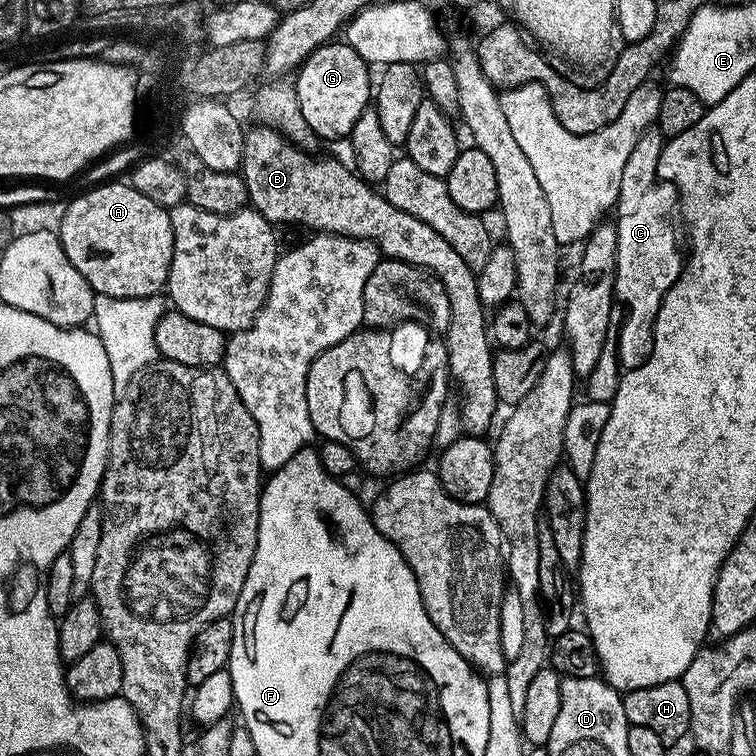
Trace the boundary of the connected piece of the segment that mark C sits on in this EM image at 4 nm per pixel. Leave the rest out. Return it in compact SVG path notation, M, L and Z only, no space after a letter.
M651 128L634 144L622 170L622 183L614 209L618 234L615 299L628 312L625 310L617 331L617 355L621 367L626 370L644 364L653 353L657 312L670 286L681 276L683 268L684 256L676 244L674 224L679 196L676 187L668 181L661 181L657 174L658 159L665 143L666 138L660 130Z

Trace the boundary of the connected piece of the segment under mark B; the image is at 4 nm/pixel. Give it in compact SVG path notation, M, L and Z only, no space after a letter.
M255 126L244 133L244 153L239 166L239 173L244 177L248 202L262 218L266 218L273 226L279 224L301 224L304 228L312 228L313 233L329 232L335 236L349 236L359 240L368 240L380 250L381 257L389 260L405 260L415 264L425 272L437 276L448 295L450 302L450 322L442 336L444 353L448 356L446 365L451 383L460 387L458 411L460 427L469 436L484 436L496 416L498 401L496 398L496 379L494 378L494 345L490 339L490 320L486 315L486 306L480 301L478 290L478 273L454 251L454 246L438 234L438 230L426 226L414 214L406 214L406 210L398 210L384 196L383 191L377 190L368 181L363 180L351 167L348 168L340 160L331 160L328 156L313 154L305 151L299 145L285 139L283 133L274 128Z

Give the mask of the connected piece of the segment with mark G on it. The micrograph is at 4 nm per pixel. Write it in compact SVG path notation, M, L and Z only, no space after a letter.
M329 42L312 51L294 76L302 118L324 142L351 137L358 114L369 107L374 96L374 76L368 73L368 63L346 42L336 43Z

